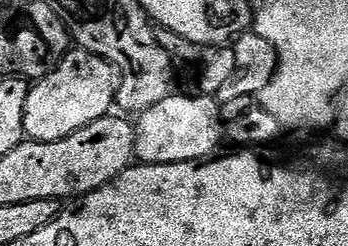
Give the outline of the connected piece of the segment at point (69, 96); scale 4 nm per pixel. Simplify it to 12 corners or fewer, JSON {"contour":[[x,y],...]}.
{"contour":[[82,49],[28,90],[23,134],[61,141],[116,106],[117,68]]}

